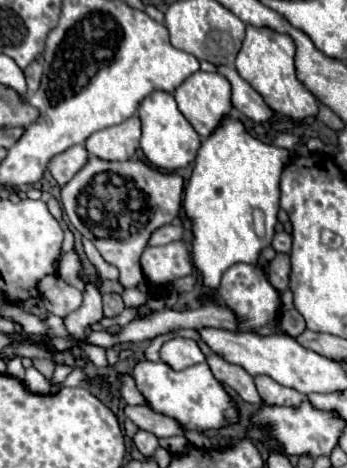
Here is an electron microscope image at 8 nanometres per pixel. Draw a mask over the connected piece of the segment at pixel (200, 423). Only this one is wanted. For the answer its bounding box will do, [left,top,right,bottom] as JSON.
[133,360,237,432]

